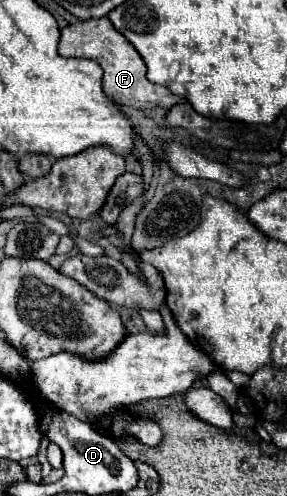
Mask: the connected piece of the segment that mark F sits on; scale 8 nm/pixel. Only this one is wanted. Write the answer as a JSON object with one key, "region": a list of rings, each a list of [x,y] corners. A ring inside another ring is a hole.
{"region":[[[108,18],[84,20],[76,24],[68,24],[62,28],[62,36],[58,42],[58,54],[66,58],[90,58],[96,60],[104,70],[104,92],[120,106],[130,108],[154,108],[154,106],[174,106],[180,104],[182,98],[172,94],[166,86],[152,84],[146,78],[146,64],[136,48],[112,26]]]}

